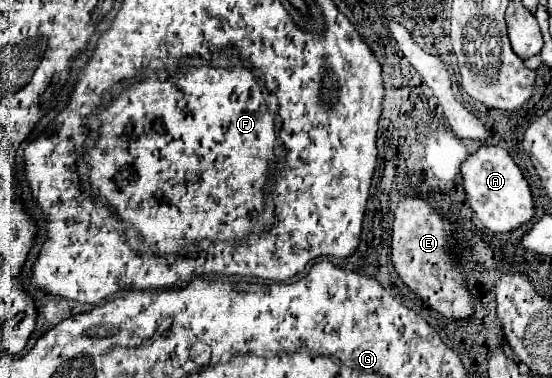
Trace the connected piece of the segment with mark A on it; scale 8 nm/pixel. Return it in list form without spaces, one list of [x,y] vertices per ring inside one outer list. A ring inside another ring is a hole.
[[[480,146],[474,156],[470,156],[462,164],[462,178],[466,198],[480,218],[480,222],[492,232],[514,232],[528,224],[534,214],[534,198],[526,178],[522,176],[520,168],[514,164],[510,154],[500,146]]]

